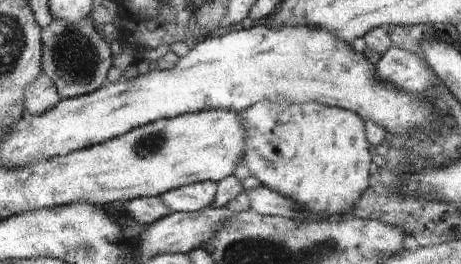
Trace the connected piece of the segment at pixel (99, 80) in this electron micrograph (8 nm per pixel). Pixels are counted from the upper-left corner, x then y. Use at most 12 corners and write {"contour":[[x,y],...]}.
{"contour":[[92,17],[43,27],[63,99],[107,86],[111,41]]}

